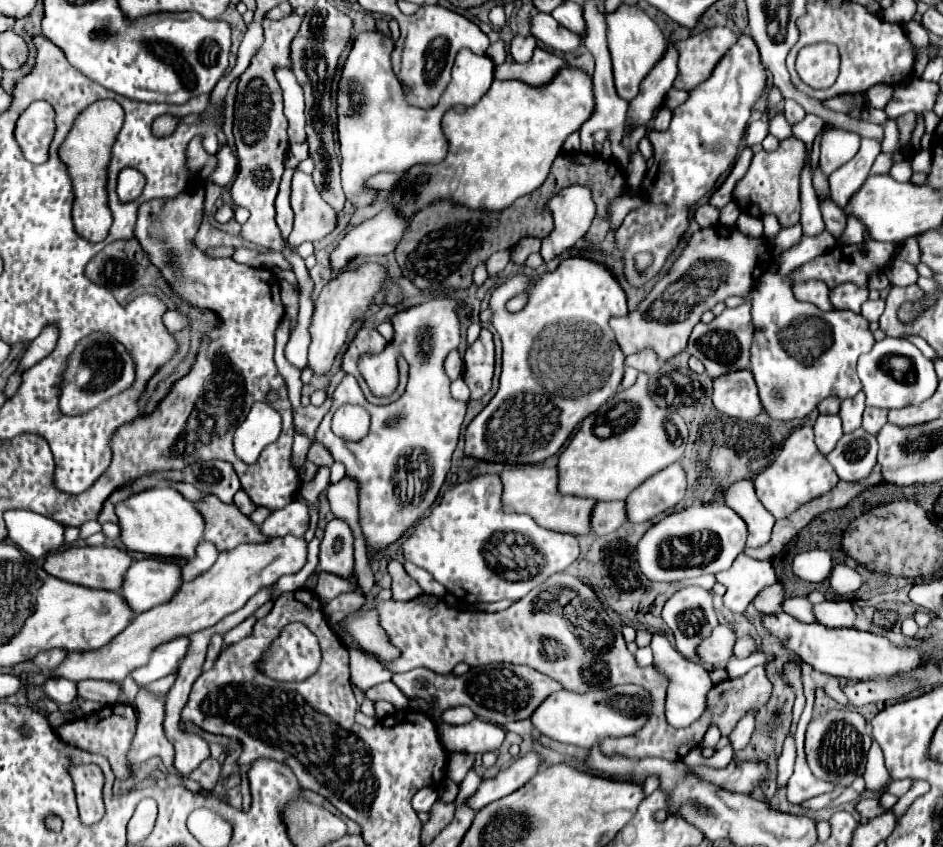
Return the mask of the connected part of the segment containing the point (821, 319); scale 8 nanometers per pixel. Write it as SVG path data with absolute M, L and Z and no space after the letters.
M764 273L760 283L754 287L750 295L752 303L752 323L756 327L754 347L750 359L750 371L758 383L760 399L764 411L778 421L788 419L804 419L816 405L834 395L840 399L854 397L862 383L856 375L856 361L862 353L870 351L874 345L874 337L868 329L868 321L862 315L852 311L818 311L812 303L802 303L792 295L790 283L778 273Z

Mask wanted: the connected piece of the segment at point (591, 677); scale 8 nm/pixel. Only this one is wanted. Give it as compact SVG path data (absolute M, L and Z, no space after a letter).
M566 573L552 575L546 583L540 583L538 589L498 613L454 609L446 605L444 599L434 595L418 595L410 601L366 599L361 609L376 609L380 613L382 627L402 651L402 659L386 665L392 673L406 673L416 667L424 667L434 673L452 673L452 669L462 661L470 667L486 663L512 663L532 667L574 693L606 689L622 683L644 687L652 699L652 711L646 725L628 737L608 737L602 743L602 751L606 755L658 755L680 761L688 751L698 747L710 725L716 725L720 733L728 737L744 715L758 711L770 699L770 681L766 671L764 667L754 667L744 677L716 683L714 689L710 689L708 711L698 719L698 723L692 723L686 729L674 729L665 717L668 680L652 667L642 669L636 665L634 655L626 649L620 627L608 617L594 591L588 585L582 585L580 579Z

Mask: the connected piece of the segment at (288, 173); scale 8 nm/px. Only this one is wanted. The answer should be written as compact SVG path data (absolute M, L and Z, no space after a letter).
M286 169L282 175L282 183L280 183L280 191L276 197L276 225L282 231L282 237L286 239L292 231L292 209L290 209L290 181L292 181L292 169Z

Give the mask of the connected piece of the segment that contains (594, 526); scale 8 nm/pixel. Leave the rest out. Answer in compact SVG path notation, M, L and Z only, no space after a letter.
M602 501L596 503L590 515L590 529L596 537L608 535L626 523L626 503L624 501Z

